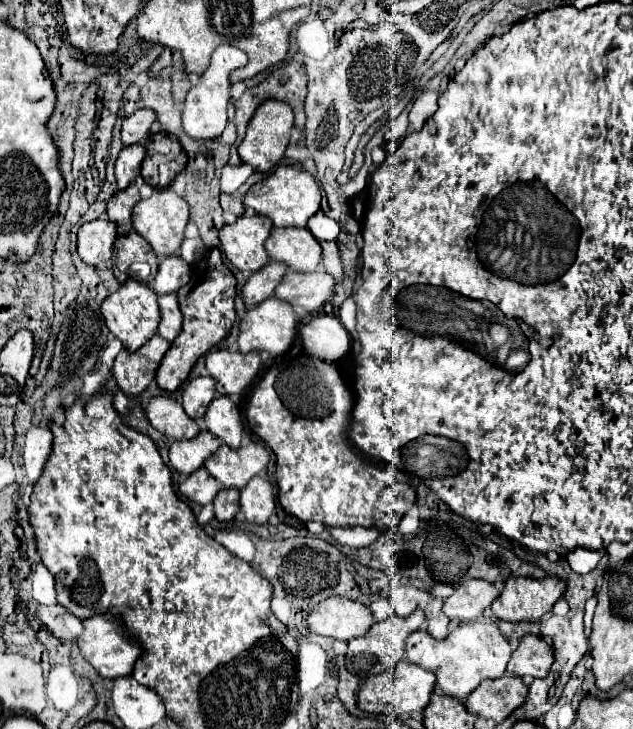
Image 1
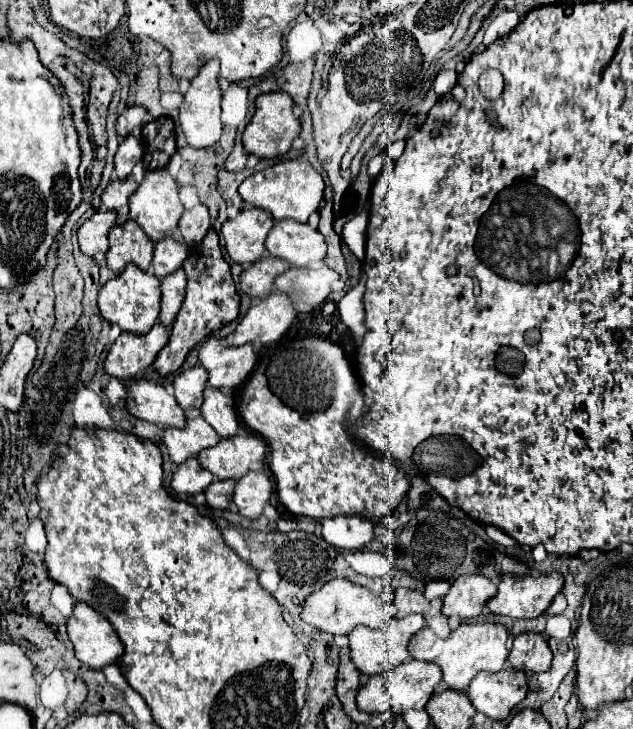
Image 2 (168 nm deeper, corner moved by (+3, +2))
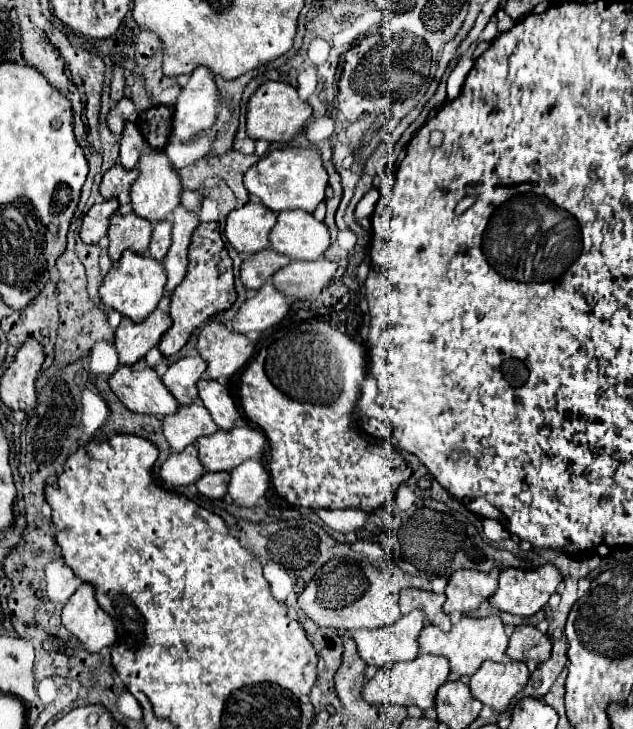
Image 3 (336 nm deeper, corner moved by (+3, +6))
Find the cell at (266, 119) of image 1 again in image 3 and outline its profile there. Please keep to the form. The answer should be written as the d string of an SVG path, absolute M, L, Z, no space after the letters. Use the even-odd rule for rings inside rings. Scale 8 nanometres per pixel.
M264 82L250 98L248 112L246 112L246 132L252 140L266 140L266 142L290 142L300 128L308 122L312 108L300 100L296 88L284 82Z

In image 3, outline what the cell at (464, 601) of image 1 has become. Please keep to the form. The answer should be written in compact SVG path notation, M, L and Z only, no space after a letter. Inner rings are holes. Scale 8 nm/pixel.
M456 570L446 586L446 602L444 612L450 614L454 610L468 614L478 610L480 602L490 598L496 590L498 582L490 578L490 574L478 570Z

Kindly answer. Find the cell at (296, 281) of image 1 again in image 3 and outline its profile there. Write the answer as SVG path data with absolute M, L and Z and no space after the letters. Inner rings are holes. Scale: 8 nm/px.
M324 254L318 260L290 258L290 264L272 276L272 284L276 290L296 300L316 298L326 286L332 284L336 268L338 264L326 260Z

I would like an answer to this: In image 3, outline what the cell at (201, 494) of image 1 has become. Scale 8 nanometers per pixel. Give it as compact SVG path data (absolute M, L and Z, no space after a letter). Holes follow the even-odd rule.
M188 446L178 454L172 454L160 468L160 476L170 486L188 486L194 484L202 474L204 466L200 464L196 446Z

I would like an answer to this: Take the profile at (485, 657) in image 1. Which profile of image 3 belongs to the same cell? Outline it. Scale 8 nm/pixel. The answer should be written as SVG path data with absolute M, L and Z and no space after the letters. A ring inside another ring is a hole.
M420 610L420 614L424 614L424 628L422 628L420 636L418 636L418 656L422 656L422 654L424 654L424 656L444 656L444 658L448 658L448 662L450 662L450 672L452 672L452 674L458 674L458 676L472 676L472 674L480 668L480 664L486 662L486 660L492 660L492 662L502 662L502 660L504 660L504 654L506 654L506 648L508 648L508 636L506 636L506 630L504 630L504 624L502 624L500 616L488 616L488 618L464 616L464 618L462 618L458 624L454 624L454 626L450 621L450 630L444 632L444 630L436 628L436 626L428 620L426 612Z

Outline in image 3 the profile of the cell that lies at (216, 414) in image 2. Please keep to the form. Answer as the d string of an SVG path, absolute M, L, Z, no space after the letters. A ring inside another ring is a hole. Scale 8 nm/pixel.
M200 380L198 392L200 392L200 398L202 398L204 406L208 408L212 420L216 422L216 426L220 430L234 428L240 414L238 414L238 408L236 408L230 392L226 390L226 386L222 386L216 380Z

